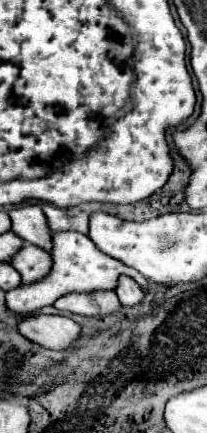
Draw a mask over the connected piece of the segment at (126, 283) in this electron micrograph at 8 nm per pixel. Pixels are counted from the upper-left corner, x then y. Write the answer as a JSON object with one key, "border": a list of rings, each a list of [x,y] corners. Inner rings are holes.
{"border":[[[127,277],[119,279],[119,287],[115,293],[117,293],[121,305],[125,305],[125,307],[135,307],[135,305],[143,303],[143,299],[145,299],[145,295],[137,287],[137,283],[133,279],[127,279]]]}

